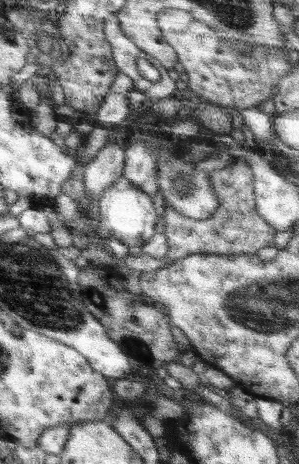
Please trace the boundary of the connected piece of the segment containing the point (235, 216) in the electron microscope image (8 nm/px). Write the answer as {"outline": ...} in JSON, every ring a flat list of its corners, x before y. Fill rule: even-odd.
{"outline":[[241,159,235,160,222,169,212,170,210,180,214,192,221,201,219,208,205,220,193,220,173,210,171,203,164,200,165,208,164,214,160,216,159,230,167,237,169,253,161,259,147,255,132,257,129,254,123,260,126,266,140,273,153,272,191,254,254,254,262,248,274,245,273,240,277,230,271,224,267,224,256,210,254,175,249,164]]}

